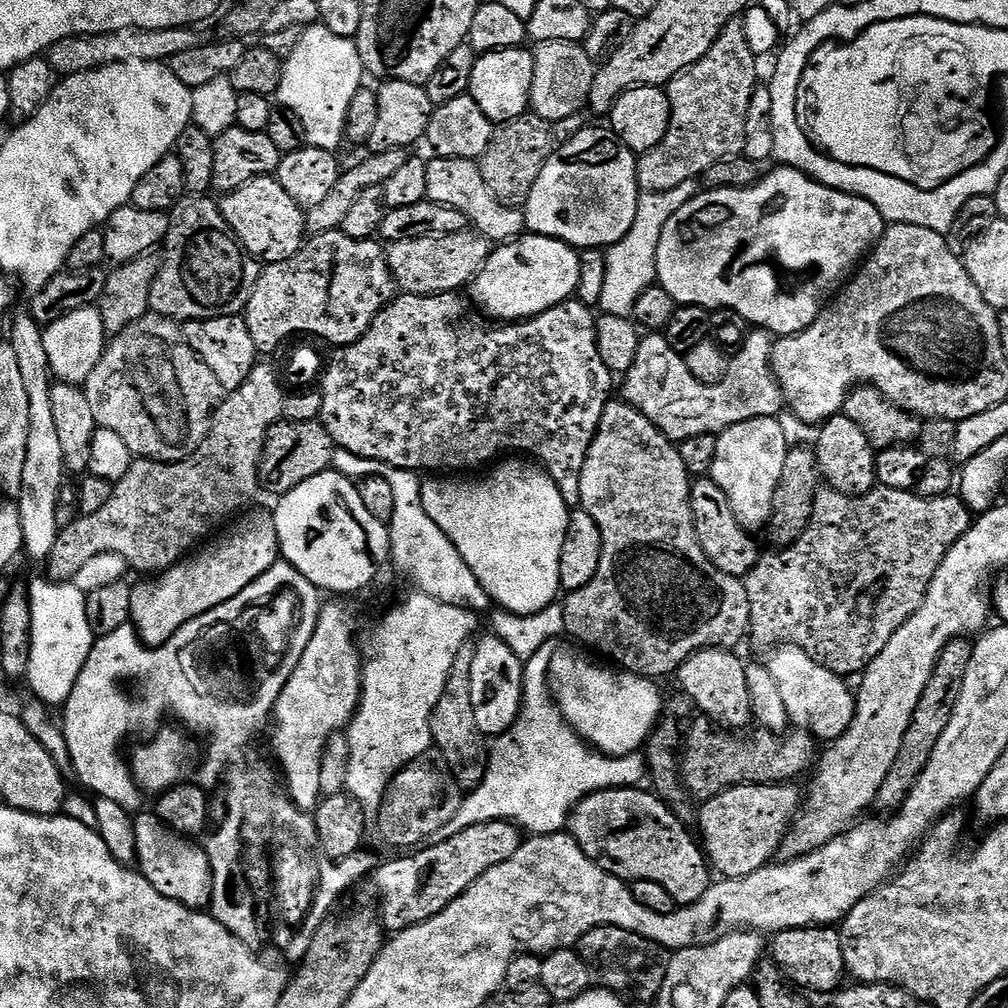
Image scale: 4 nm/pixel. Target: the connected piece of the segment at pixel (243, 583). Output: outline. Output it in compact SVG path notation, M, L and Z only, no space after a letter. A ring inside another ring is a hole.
M251 512L241 515L235 521L237 524L233 526L229 536L217 535L215 539L205 543L199 550L193 551L173 568L166 569L155 578L141 579L144 580L141 584L138 582L132 584L130 594L132 619L130 622L136 627L136 633L140 635L140 640L146 647L162 647L186 622L198 618L212 607L222 606L224 602L241 593L246 586L257 580L262 574L266 574L266 570L270 570L272 564L277 563L280 556L280 543L276 533L275 519L269 513L267 516L264 512Z

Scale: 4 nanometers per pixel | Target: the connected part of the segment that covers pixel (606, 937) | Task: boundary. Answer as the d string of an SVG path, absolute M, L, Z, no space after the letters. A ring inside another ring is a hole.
M598 926L581 938L578 951L595 987L633 1001L636 999L640 1004L651 1005L662 990L662 982L666 982L669 949L630 930L622 930L618 926Z

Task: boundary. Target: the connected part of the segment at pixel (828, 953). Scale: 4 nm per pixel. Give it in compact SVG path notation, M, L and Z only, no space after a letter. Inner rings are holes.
M813 926L777 932L770 940L770 956L781 968L785 977L797 989L805 993L828 992L827 994L832 994L845 983L844 947L840 941L840 932L835 927Z

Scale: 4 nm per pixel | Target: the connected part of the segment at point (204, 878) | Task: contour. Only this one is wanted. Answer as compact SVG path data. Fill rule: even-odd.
M153 811L137 813L134 822L138 870L154 886L154 890L193 910L207 907L214 889L205 847L167 827Z

